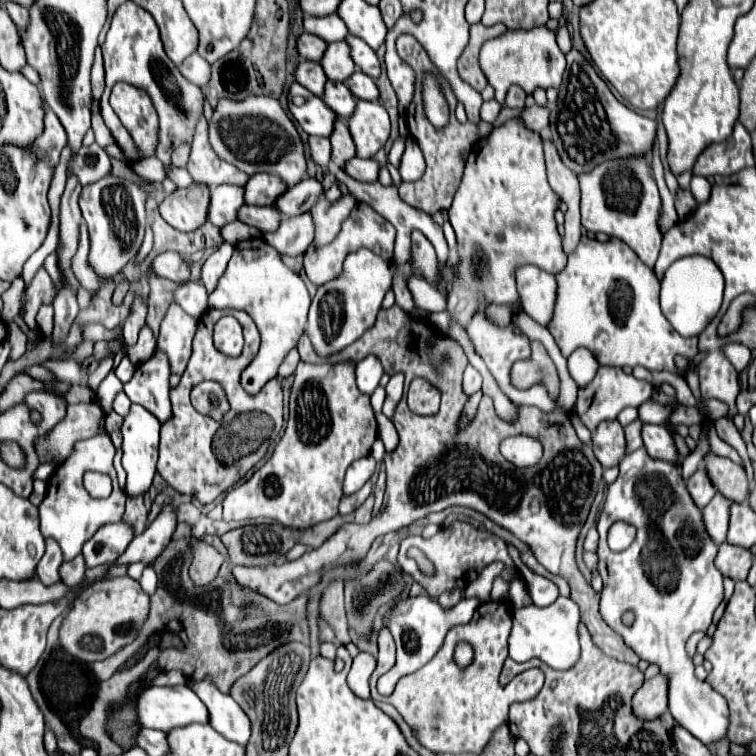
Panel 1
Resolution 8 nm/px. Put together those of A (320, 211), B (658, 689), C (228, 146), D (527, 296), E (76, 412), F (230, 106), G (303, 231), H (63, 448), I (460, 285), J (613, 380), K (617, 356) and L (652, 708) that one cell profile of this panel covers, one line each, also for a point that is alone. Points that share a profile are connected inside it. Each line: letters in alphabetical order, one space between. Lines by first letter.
A
B L
C F
D
E H
G
I
J
K

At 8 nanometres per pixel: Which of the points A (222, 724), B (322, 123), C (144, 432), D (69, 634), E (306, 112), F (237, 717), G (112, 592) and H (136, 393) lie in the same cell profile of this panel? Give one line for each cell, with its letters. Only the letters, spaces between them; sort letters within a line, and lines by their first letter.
A F
B E
C
D G
H

